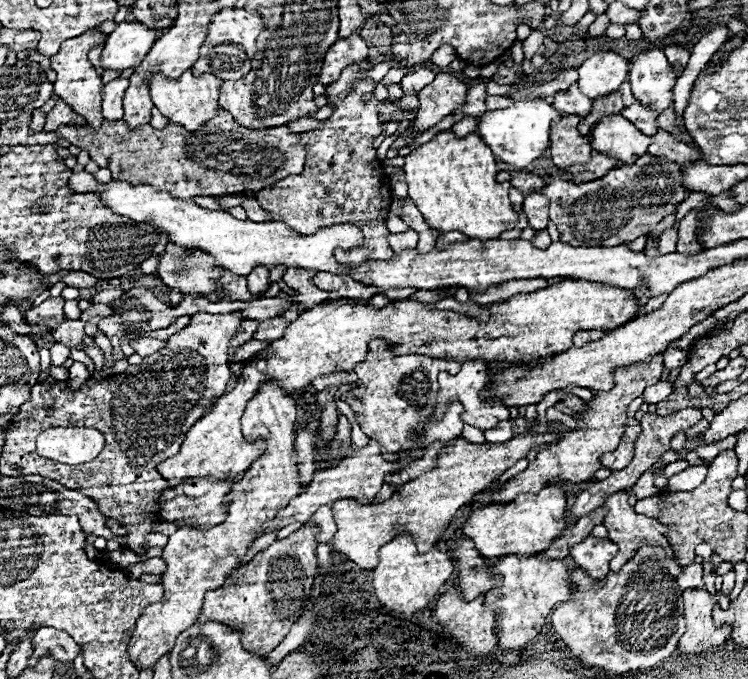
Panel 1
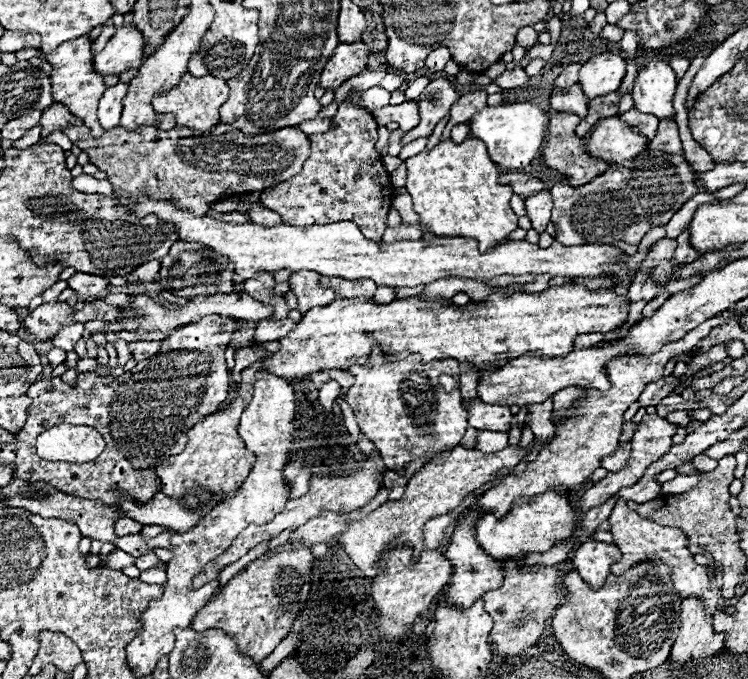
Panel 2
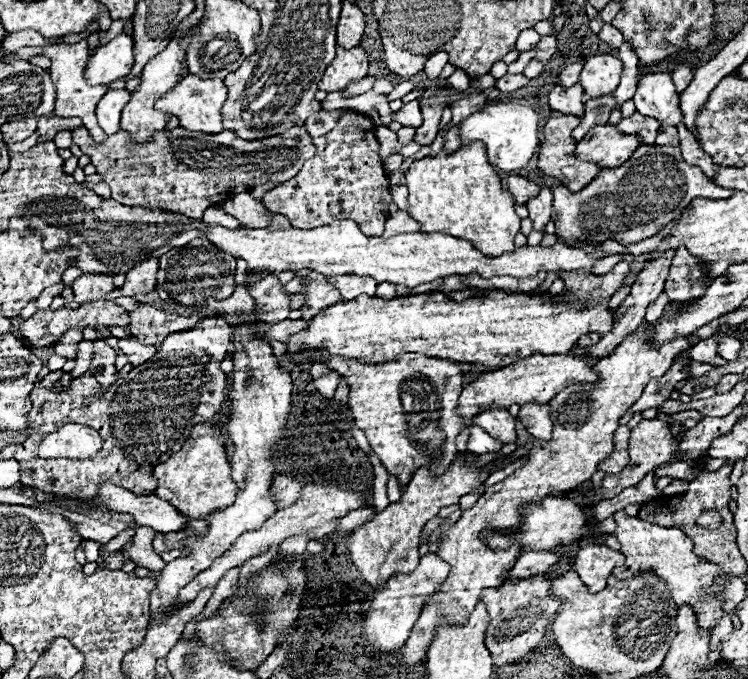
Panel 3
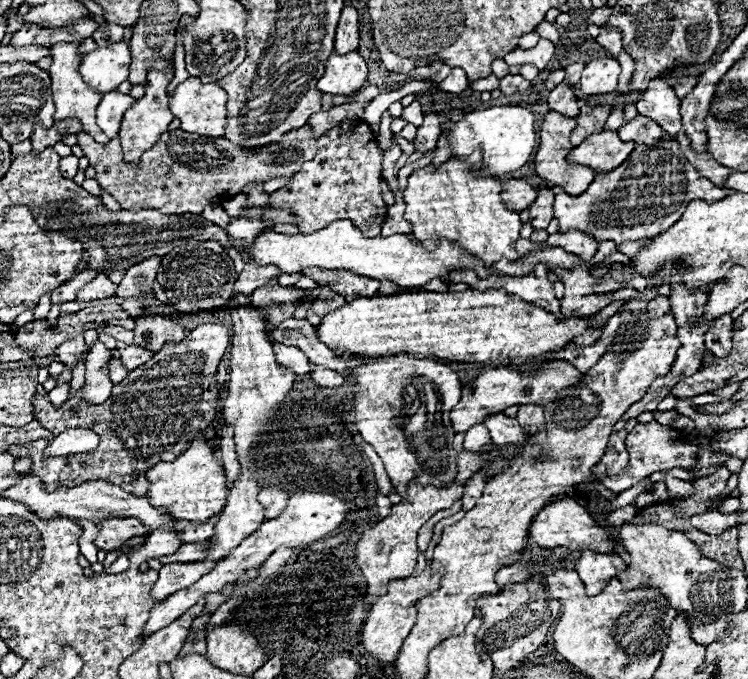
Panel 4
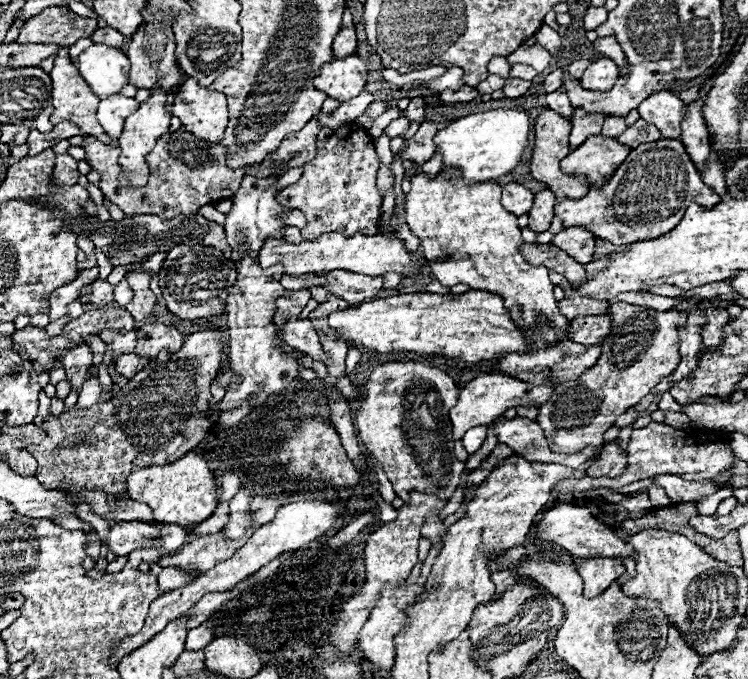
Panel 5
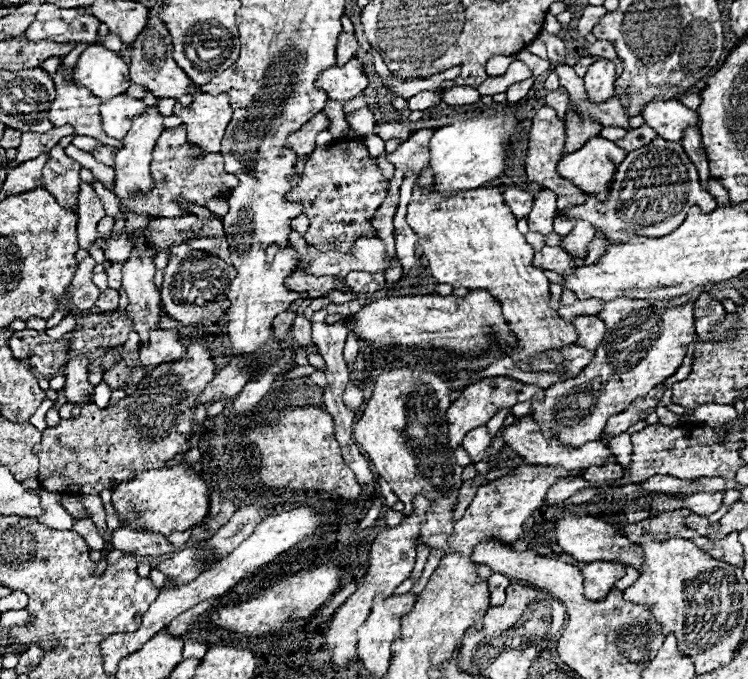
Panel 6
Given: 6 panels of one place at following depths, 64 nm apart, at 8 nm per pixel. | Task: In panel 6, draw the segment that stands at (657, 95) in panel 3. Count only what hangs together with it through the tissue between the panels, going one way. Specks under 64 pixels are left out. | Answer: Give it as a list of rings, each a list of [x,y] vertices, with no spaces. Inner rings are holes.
[[[650,100],[642,108],[642,118],[646,124],[650,124],[660,138],[670,142],[680,142],[684,128],[698,122],[698,114],[690,108],[686,108],[680,100]]]

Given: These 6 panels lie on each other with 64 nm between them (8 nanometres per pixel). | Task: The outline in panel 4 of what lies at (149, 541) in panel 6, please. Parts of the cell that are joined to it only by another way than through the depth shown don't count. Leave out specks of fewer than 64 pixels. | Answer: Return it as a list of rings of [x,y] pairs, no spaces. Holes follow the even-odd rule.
[[[106,518],[96,522],[96,528],[98,536],[94,538],[94,544],[104,550],[120,550],[128,544],[130,538],[152,532],[144,528],[136,518]]]

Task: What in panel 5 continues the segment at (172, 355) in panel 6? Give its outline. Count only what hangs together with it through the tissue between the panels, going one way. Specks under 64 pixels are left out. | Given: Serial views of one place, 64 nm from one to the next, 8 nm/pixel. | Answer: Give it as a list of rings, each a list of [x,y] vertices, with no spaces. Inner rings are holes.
[[[150,318],[146,324],[142,324],[138,330],[138,342],[136,342],[136,354],[144,354],[150,360],[158,356],[160,350],[168,348],[168,352],[174,352],[180,348],[180,344],[184,342],[184,336],[168,324],[156,322],[154,318]]]

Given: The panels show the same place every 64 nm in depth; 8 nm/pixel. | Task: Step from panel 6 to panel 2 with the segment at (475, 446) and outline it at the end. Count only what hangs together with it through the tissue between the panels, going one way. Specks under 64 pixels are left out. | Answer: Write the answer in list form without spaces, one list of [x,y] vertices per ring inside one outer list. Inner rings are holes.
[[[484,430],[478,434],[478,444],[476,448],[480,448],[482,452],[494,452],[498,448],[506,448],[508,446],[508,434],[506,432],[490,432]]]

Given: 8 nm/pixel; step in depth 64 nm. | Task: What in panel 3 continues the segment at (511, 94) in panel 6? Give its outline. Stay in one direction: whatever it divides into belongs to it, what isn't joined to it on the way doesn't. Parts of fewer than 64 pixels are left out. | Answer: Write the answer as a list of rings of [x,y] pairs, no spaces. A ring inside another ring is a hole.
[[[506,74],[502,78],[496,80],[496,88],[500,92],[514,92],[518,88],[524,88],[530,80],[524,76],[524,74]]]

